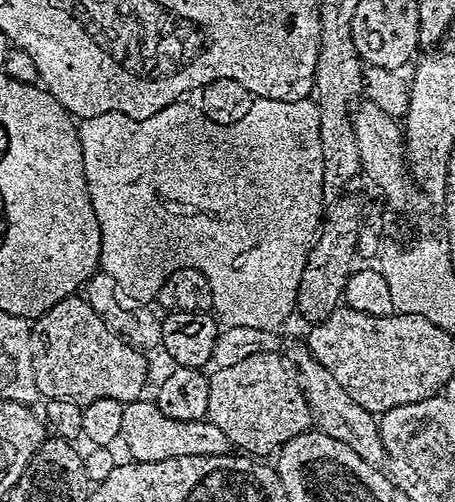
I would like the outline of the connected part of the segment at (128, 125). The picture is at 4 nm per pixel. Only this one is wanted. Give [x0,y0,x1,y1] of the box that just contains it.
[78,98,322,331]

